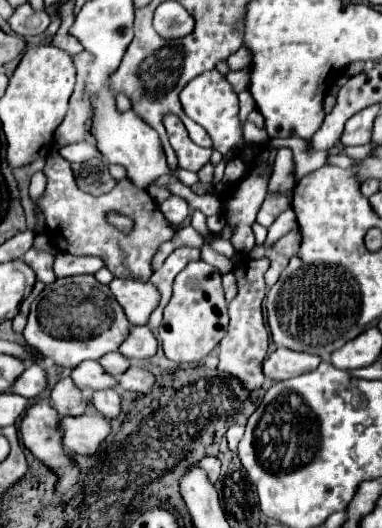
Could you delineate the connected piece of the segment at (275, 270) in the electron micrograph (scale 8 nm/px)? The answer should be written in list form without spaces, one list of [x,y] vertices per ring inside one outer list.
[[[300,229],[288,233],[286,237],[282,237],[274,247],[266,249],[264,245],[256,245],[254,251],[250,253],[252,259],[260,259],[260,257],[268,257],[270,259],[270,269],[266,273],[266,285],[272,287],[276,283],[276,279],[280,277],[282,269],[288,265],[290,257],[294,257],[294,253],[300,247]]]

